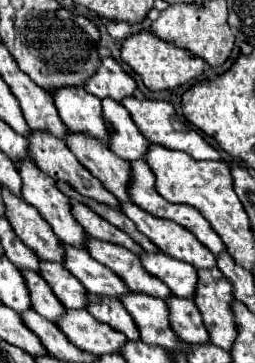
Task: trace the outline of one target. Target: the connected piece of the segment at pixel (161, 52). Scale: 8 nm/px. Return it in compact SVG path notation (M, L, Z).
M140 31L140 33L134 33L128 39L124 39L120 57L124 63L128 63L134 69L134 73L138 73L142 77L144 85L150 91L174 89L174 87L180 87L180 85L188 83L190 79L196 79L204 73L204 61L200 57L194 57L190 51L170 45L148 31Z

